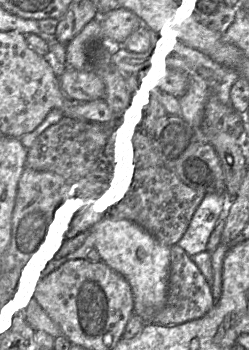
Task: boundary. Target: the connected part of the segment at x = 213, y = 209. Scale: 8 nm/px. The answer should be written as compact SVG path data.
M207 193L196 208L187 230L178 241L180 246L197 265L208 283L211 285L213 271L211 254L206 251L207 242L219 220L223 208L231 206L233 198L227 194Z

